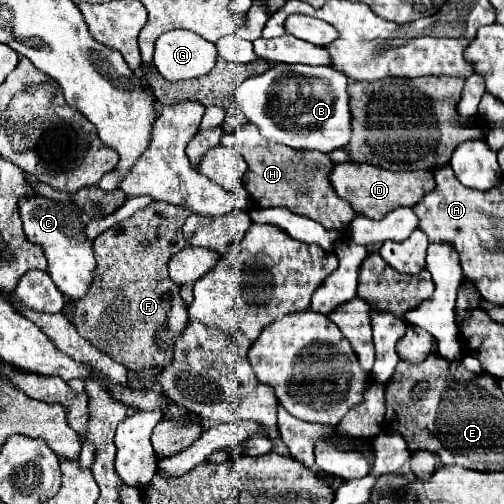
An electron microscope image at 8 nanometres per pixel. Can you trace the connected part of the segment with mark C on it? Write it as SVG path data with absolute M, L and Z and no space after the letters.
M27 198L19 200L19 212L23 220L23 228L29 242L35 242L43 248L43 254L47 258L47 272L57 286L57 290L65 296L65 300L81 300L85 292L89 292L89 286L95 278L97 260L93 254L93 240L85 236L85 226L69 206L61 206L61 202L49 200L49 198Z

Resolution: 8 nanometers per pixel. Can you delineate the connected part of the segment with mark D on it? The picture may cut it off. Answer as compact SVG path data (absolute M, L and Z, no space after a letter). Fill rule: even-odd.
M337 164L331 172L331 184L339 198L351 202L357 214L381 220L385 214L389 214L395 208L401 206L415 206L429 190L435 186L433 170L417 170L417 172L391 172L381 170L371 164Z

